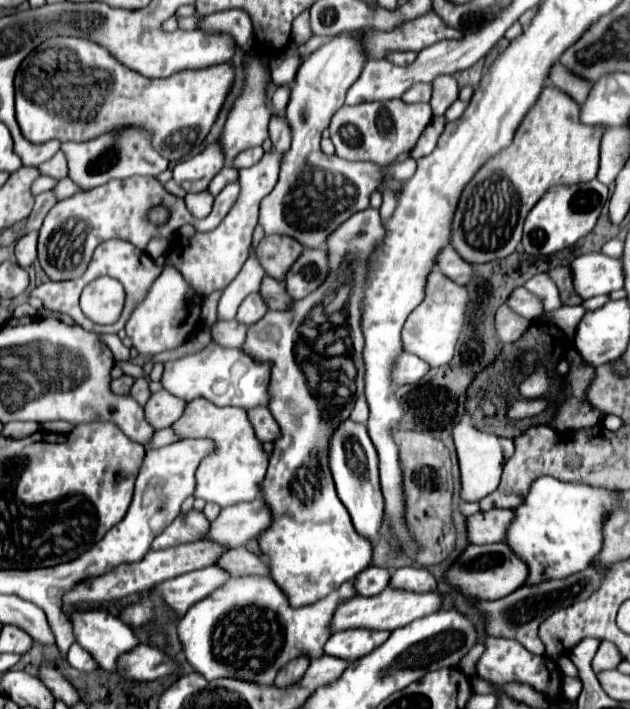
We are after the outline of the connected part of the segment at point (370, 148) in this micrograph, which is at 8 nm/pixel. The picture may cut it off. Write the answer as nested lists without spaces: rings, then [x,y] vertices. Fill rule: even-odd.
[[[400,100],[388,102],[366,102],[358,106],[342,106],[330,122],[330,138],[336,146],[336,156],[344,160],[372,162],[378,166],[390,166],[398,156],[408,154],[422,130],[432,120],[432,108],[426,102],[406,104]]]

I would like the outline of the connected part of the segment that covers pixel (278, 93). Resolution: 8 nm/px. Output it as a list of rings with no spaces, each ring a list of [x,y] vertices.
[[[280,86],[273,90],[271,103],[273,105],[274,115],[285,115],[286,107],[289,102],[291,88],[290,86]]]

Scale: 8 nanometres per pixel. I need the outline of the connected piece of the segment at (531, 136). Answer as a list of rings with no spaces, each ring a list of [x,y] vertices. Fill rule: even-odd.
[[[548,84],[546,90],[542,90],[542,98],[538,98],[538,102],[534,104],[534,110],[526,114],[522,126],[516,130],[512,146],[498,154],[498,158],[486,162],[486,166],[482,166],[482,170],[472,178],[470,186],[466,186],[466,190],[462,192],[452,226],[452,246],[466,262],[484,264],[510,256],[522,240],[526,214],[550,188],[560,184],[590,182],[592,178],[596,178],[596,166],[600,158],[600,134],[596,126],[582,126],[578,122],[578,114],[580,106],[568,94]]]

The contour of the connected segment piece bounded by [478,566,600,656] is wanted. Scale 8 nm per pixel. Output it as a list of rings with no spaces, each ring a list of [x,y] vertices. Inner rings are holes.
[[[588,566],[582,572],[576,572],[568,578],[562,580],[548,580],[548,582],[540,582],[540,584],[532,584],[532,586],[522,586],[518,590],[514,590],[512,594],[500,598],[500,600],[492,600],[492,602],[480,602],[478,608],[486,612],[488,618],[488,636],[502,636],[502,638],[512,638],[518,640],[522,646],[526,646],[526,650],[530,650],[532,654],[544,656],[546,648],[544,642],[538,636],[538,628],[540,624],[554,614],[556,610],[564,608],[566,604],[574,604],[578,600],[584,600],[590,596],[590,590],[598,588],[600,576],[596,574],[594,566]]]

